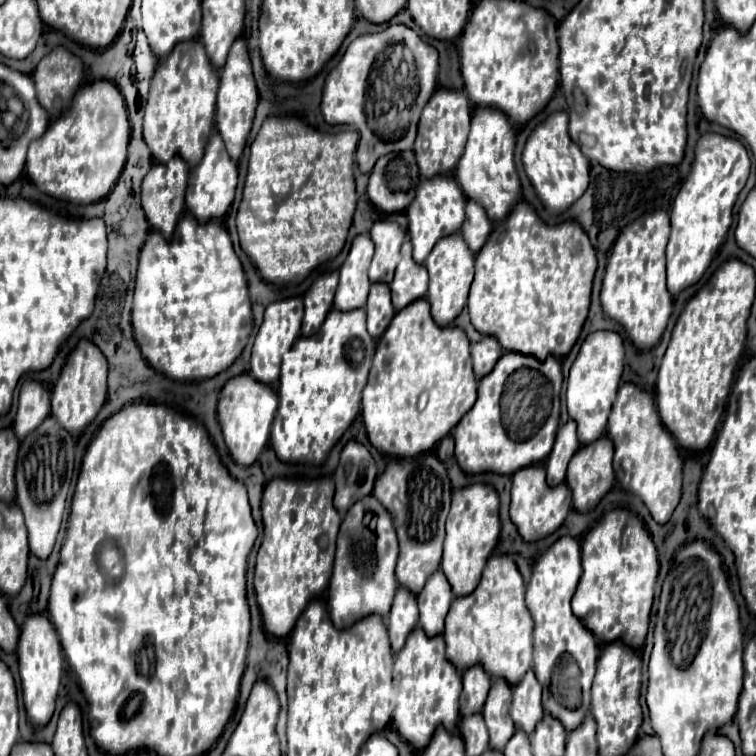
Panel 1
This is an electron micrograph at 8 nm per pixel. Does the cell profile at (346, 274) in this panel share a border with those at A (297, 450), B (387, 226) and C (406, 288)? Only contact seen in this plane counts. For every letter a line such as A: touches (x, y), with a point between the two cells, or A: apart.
A: touches (348, 310)
B: touches (371, 256)
C: apart

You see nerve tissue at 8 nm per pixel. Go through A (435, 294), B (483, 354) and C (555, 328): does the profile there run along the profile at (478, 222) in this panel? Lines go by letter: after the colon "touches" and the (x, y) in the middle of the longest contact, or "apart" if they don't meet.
A: touches (466, 242)
B: apart
C: touches (486, 239)

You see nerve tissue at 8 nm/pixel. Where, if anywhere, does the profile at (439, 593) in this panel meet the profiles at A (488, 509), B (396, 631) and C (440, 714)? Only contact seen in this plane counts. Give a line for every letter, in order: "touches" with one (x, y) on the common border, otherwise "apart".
A: touches (448, 580)
B: touches (418, 610)
C: touches (426, 632)

